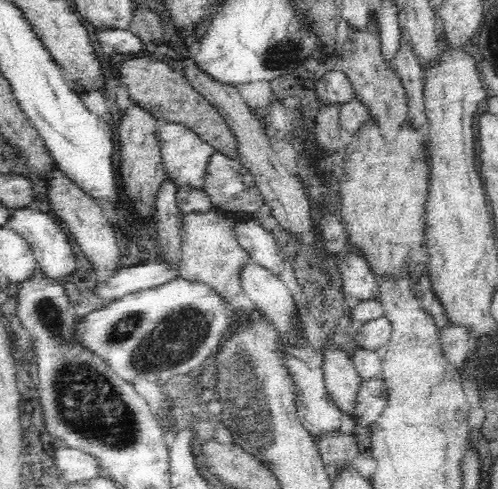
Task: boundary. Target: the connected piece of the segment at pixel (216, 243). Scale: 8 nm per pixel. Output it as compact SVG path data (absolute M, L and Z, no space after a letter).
M212 205L205 211L185 213L180 232L182 259L178 266L181 277L207 283L231 301L237 292L241 292L241 272L247 264L254 262L253 256L239 243L235 228L241 222L255 218L256 213L251 211L227 211L217 205Z

